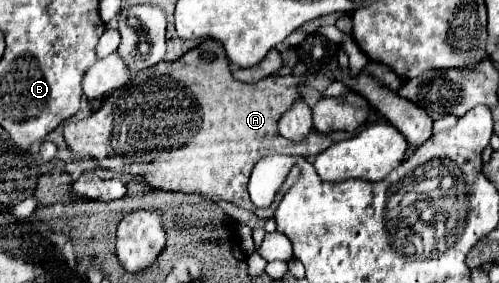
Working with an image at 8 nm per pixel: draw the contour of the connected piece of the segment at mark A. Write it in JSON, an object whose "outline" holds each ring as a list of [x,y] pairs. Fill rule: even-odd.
{"outline":[[[206,39],[176,61],[160,61],[158,65],[132,75],[132,81],[128,81],[124,89],[116,89],[116,93],[112,93],[106,103],[92,113],[92,117],[66,123],[64,139],[74,153],[80,153],[94,165],[118,173],[142,175],[152,189],[218,195],[220,199],[248,209],[258,217],[270,219],[274,215],[274,207],[258,209],[248,197],[248,177],[252,167],[272,153],[314,157],[332,145],[332,139],[326,135],[310,135],[302,143],[292,143],[280,137],[278,119],[292,107],[294,97],[302,95],[300,85],[304,85],[304,77],[300,75],[272,75],[258,83],[236,81],[222,43]]]}

